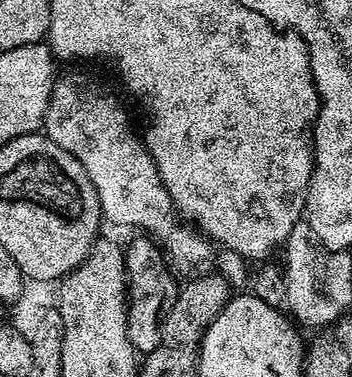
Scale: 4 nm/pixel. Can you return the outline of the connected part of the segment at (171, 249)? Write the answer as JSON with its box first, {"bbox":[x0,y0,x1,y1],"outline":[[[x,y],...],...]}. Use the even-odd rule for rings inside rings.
{"bbox":[44,74,215,279],"outline":[[[78,74],[55,77],[44,133],[60,144],[64,152],[80,160],[84,172],[88,172],[96,188],[102,216],[107,223],[143,226],[146,229],[143,231],[152,232],[171,270],[183,279],[211,273],[210,261],[214,258],[215,247],[201,230],[189,221],[180,220],[174,201],[168,196],[162,177],[146,150],[145,141],[135,127],[134,130],[130,127],[130,118],[116,95],[109,94],[102,86],[90,86],[89,80]]]}

